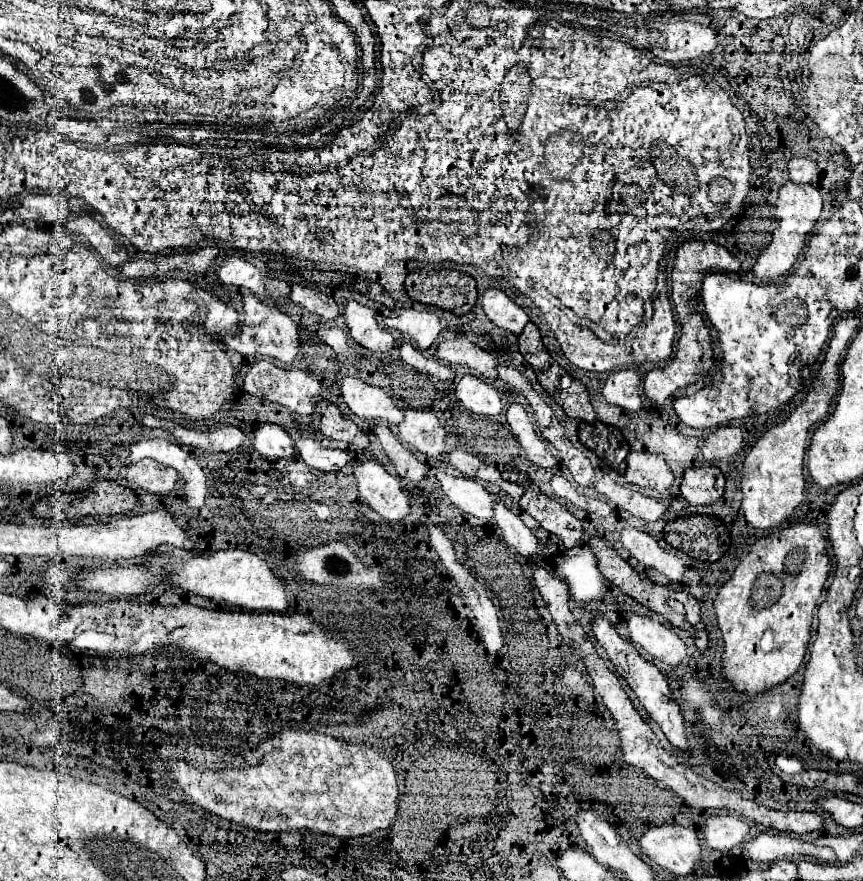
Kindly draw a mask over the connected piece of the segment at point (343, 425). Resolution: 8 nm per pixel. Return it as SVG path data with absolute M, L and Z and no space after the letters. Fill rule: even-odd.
M321 400L317 406L319 406L319 412L321 412L321 432L327 438L341 440L341 442L353 444L357 448L369 446L367 432L363 432L347 414L343 414L339 410L339 406L335 406L327 400Z

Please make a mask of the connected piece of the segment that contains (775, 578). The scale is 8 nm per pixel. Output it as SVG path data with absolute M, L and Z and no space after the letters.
M795 524L757 540L751 546L749 554L735 568L731 578L719 588L719 594L715 598L715 614L725 642L725 652L721 656L721 674L737 694L747 698L765 694L767 690L787 682L799 670L807 652L807 642L811 638L813 610L817 606L829 570L831 562L827 556L825 538L819 528L813 524Z

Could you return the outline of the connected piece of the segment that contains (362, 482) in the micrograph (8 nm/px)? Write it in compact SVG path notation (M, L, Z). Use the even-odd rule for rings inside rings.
M372 460L357 461L354 476L358 485L355 492L360 493L367 504L373 504L379 522L403 520L409 514L409 500L405 500L407 496L403 494L399 480L391 476L383 464Z

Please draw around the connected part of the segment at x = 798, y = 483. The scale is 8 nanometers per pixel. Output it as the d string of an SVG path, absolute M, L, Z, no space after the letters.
M817 378L813 384L813 390L791 412L791 416L785 422L781 422L779 428L773 426L769 432L765 432L747 454L741 470L741 490L743 490L745 518L753 528L759 528L759 530L779 528L783 522L789 520L793 510L801 504L803 490L805 490L803 456L807 448L807 434L815 424L823 420L829 408L829 402L837 394L837 388L839 388L839 378L837 380Z

